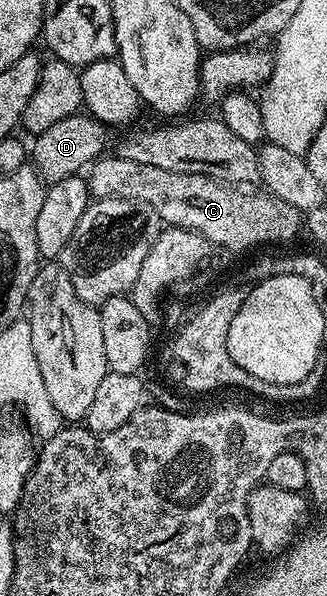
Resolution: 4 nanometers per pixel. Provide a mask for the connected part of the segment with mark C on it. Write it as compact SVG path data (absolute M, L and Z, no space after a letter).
M104 155L99 158L98 161L94 162L90 166L89 172L86 174L85 180L87 182L87 188L90 189L92 198L104 201L112 197L113 199L129 199L130 201L140 201L145 203L149 207L153 207L153 211L157 211L160 222L166 223L168 226L177 229L188 229L193 231L197 235L201 235L206 241L213 247L219 245L223 249L255 249L258 250L260 247L271 247L274 241L291 241L298 233L301 233L301 211L297 207L291 207L289 203L285 203L285 199L277 199L271 193L266 191L260 191L260 193L247 193L246 188L243 187L232 187L226 183L220 183L212 178L203 177L199 173L170 173L169 171L161 171L161 167L149 167L146 163L133 163L133 159L125 159L118 155Z

